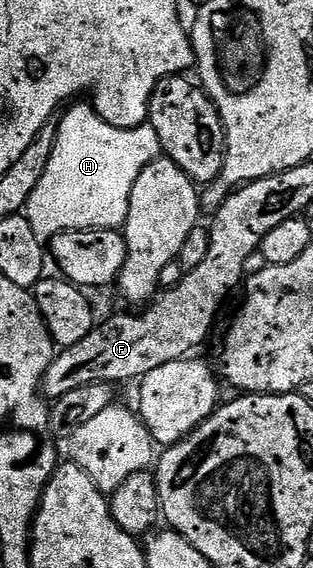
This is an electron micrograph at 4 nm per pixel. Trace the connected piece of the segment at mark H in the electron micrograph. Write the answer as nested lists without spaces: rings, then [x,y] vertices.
[[[72,105],[70,107],[72,110],[69,111],[64,118],[60,117],[58,119],[59,130],[57,132],[55,147],[53,148],[53,156],[49,156],[49,168],[45,168],[45,176],[41,176],[37,188],[33,188],[33,196],[29,196],[29,200],[27,201],[25,216],[33,228],[33,232],[37,232],[37,236],[41,240],[50,240],[54,234],[59,234],[62,230],[119,230],[126,226],[133,184],[137,184],[137,176],[141,176],[141,172],[146,166],[155,161],[161,154],[159,141],[157,140],[157,132],[153,132],[153,128],[149,124],[138,126],[132,130],[113,128],[113,124],[109,124],[96,112],[94,105],[74,106],[75,105]]]

